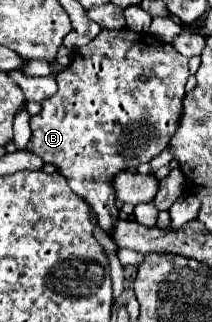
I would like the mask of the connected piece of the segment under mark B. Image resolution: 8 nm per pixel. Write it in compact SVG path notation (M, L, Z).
M104 28L90 44L72 52L70 66L56 76L58 92L42 102L40 114L30 118L32 138L26 150L38 154L44 162L58 166L58 172L66 176L70 188L96 212L98 224L108 236L112 236L114 224L120 216L112 182L116 174L150 162L168 146L180 124L188 76L188 58L184 58L172 44L166 44L150 34L132 32L128 28Z

